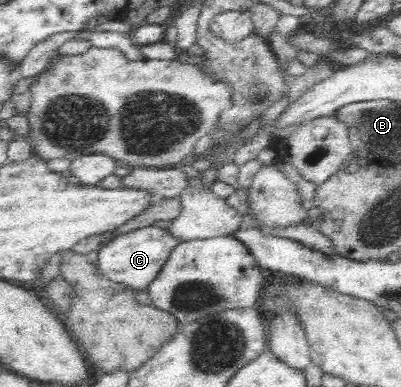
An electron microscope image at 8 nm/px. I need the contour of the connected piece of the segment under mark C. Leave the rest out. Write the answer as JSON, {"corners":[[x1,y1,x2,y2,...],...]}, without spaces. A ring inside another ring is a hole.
{"corners":[[153,225,134,230,125,236,106,240,99,252,97,271,109,281,125,285,134,294,148,290,149,284,157,279,161,270,165,268,173,249,179,247,183,241,173,237,168,230,162,230]]}

